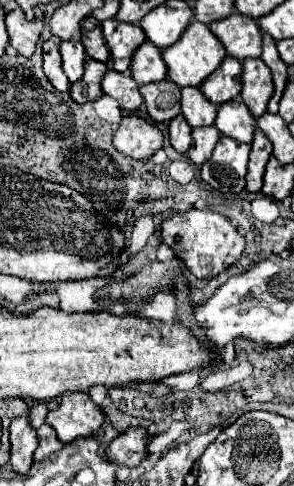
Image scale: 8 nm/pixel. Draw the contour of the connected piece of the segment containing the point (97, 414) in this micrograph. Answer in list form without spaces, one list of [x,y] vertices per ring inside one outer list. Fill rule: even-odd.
[[[88,392],[62,394],[60,406],[48,412],[46,422],[56,430],[58,438],[68,444],[78,436],[90,436],[104,424],[104,412],[96,406]]]

